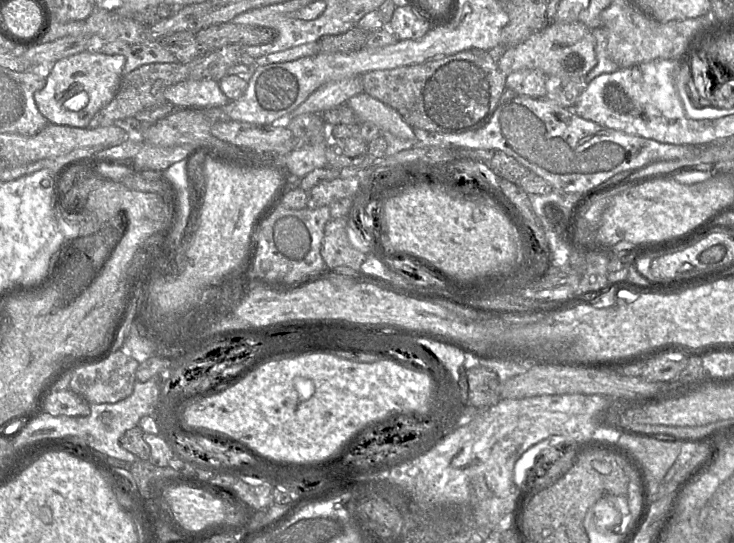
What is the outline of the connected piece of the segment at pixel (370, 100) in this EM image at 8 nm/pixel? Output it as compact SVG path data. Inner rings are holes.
M356 94L347 101L347 104L356 113L360 122L371 122L378 126L381 132L389 132L404 140L414 139L413 128L400 113L369 94Z

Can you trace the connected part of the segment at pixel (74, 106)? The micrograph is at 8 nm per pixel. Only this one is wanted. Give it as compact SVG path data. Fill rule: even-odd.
M99 48L82 51L53 63L45 86L34 95L39 111L49 123L89 127L92 118L116 94L125 63L124 55L104 54Z

